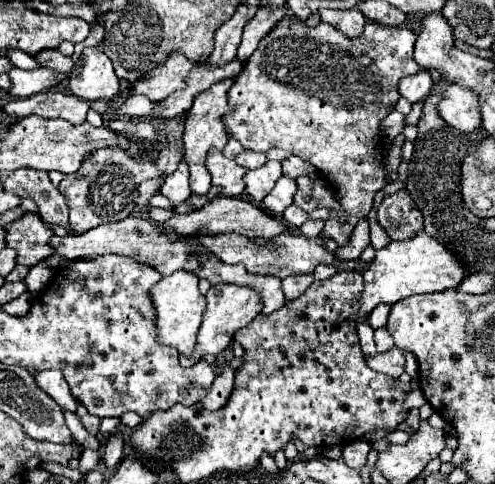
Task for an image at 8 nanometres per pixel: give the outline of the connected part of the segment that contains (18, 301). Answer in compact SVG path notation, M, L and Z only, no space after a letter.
M24 292L22 296L18 296L12 302L4 304L2 310L8 312L8 314L14 314L14 316L24 316L30 310L30 300L32 300L32 294L30 292Z

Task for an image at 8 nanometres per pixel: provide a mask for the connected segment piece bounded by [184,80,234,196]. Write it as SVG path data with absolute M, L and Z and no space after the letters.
M222 80L222 82L214 84L210 90L198 94L194 98L192 108L186 114L186 130L184 130L186 152L184 152L184 160L186 160L188 168L190 168L190 190L192 190L192 194L198 194L198 196L202 196L202 194L206 194L210 190L210 172L206 168L206 152L210 148L222 150L226 140L228 140L228 134L226 134L224 124L222 124L222 116L230 110L226 94L228 94L232 82L234 80Z

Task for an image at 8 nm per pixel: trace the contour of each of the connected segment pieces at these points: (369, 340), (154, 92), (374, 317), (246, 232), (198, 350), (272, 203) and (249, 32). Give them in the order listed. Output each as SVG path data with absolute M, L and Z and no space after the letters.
M356 322L356 330L358 330L358 336L360 336L360 346L366 350L368 348L368 354L376 352L376 344L374 344L374 330L366 324L366 322Z
M174 50L168 56L166 64L162 64L162 68L154 68L154 76L150 76L150 80L140 80L138 84L134 84L132 92L144 94L150 100L162 100L170 92L186 88L186 78L194 66L198 64L188 60L184 52Z
M378 304L378 308L374 308L374 312L368 316L368 324L370 324L374 330L386 326L386 318L388 318L390 308L392 308L392 306L388 306L388 304Z
M220 196L218 200L212 200L210 204L206 204L200 210L194 210L190 214L178 214L174 212L174 216L162 224L156 224L162 232L166 230L176 230L180 236L190 236L196 232L210 232L210 234L222 234L222 232L236 232L242 236L276 236L278 232L286 232L286 226L276 220L274 216L268 216L264 210L252 206L250 202L242 200L242 198L224 198Z
M236 284L210 286L210 290L206 292L206 312L204 312L202 326L198 330L198 342L194 346L194 354L180 356L180 364L192 366L204 354L220 354L232 342L234 332L238 328L248 326L254 320L254 316L258 316L258 314L260 314L260 296L254 290L244 288L244 286L236 286Z
M282 176L278 178L276 186L268 192L268 196L262 200L262 206L274 216L282 216L282 212L292 204L294 194L296 194L296 182Z
M260 6L256 16L244 26L244 32L242 32L242 42L238 46L238 54L236 58L240 62L246 62L246 58L256 50L258 42L262 36L266 36L266 32L270 32L276 22L288 14L288 6L284 8L272 8L272 6Z

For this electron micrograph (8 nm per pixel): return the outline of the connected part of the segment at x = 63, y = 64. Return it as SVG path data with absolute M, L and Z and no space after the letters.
M46 50L46 52L38 54L36 60L38 60L40 66L50 68L54 72L62 72L62 74L72 72L74 66L76 66L76 62L70 56L64 56L60 50Z

